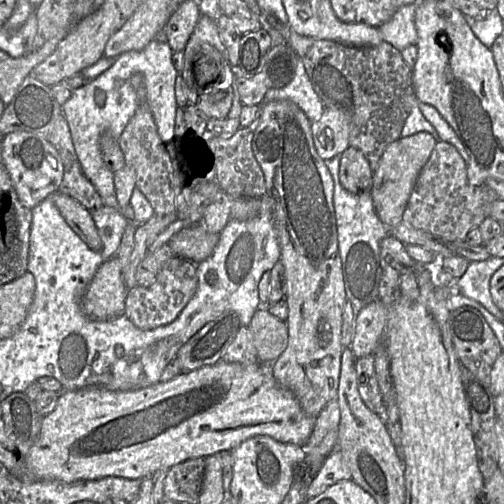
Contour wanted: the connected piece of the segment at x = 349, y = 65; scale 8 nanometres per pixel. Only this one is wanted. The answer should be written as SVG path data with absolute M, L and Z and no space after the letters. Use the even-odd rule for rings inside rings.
M267 16L267 22L277 31L281 33L287 45L289 45L302 60L306 73L311 81L314 91L318 95L319 99L323 103L326 108L336 108L343 112L345 112L350 118L350 135L349 135L349 146L354 147L360 150L367 160L370 163L370 167L373 171L376 170L379 160L386 149L386 147L398 140L401 137L401 132L404 127L405 121L409 116L413 106L417 104L419 101L416 98L413 82L412 82L412 69L406 64L403 60L401 52L394 48L387 42L382 41L380 44L375 46L350 46L346 44L342 44L341 42L334 42L330 40L320 40L307 36L302 36L294 32L288 25L283 25L279 22L279 20L275 16Z

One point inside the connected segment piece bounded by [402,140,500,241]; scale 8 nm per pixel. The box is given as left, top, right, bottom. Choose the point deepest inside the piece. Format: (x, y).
(443, 202)

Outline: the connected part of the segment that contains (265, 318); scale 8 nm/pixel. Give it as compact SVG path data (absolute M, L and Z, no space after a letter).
M260 307L248 325L259 360L272 364L285 350L288 343L286 321L273 316L267 307Z

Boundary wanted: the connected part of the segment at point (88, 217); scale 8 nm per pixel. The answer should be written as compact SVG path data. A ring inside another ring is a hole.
M58 190L50 196L70 228L94 251L100 252L103 244L92 218L92 211L71 196Z

